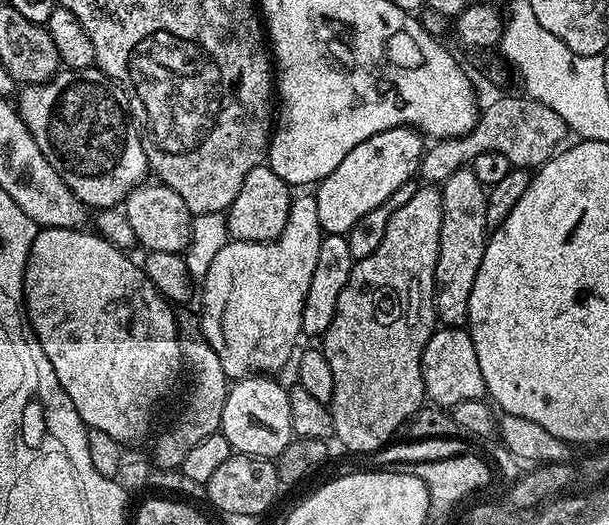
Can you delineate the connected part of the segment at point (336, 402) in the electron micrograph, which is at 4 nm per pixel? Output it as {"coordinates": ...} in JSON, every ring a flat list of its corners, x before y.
{"coordinates":[[433,184,418,185,415,196,411,196,411,200,407,200,407,204,403,204,403,208,399,208,399,212,395,212,395,216,391,216,391,220,387,224,387,232,379,244,379,248,375,248,375,252,371,252,371,256,354,261,351,276,347,280,347,284,343,284,343,292,339,292,339,304,335,304,335,316,323,336,323,342,325,342,323,349,327,356,327,364,331,364,331,376,335,376,335,392,328,407,333,414,333,432,336,441,341,441,353,454,369,456,388,447,407,420,407,416,411,416,411,412,418,410,426,401,421,361,423,360,423,348,438,325,437,309,433,306,433,285,435,284,435,264,439,260,439,228,442,224,443,204,440,189]]}

